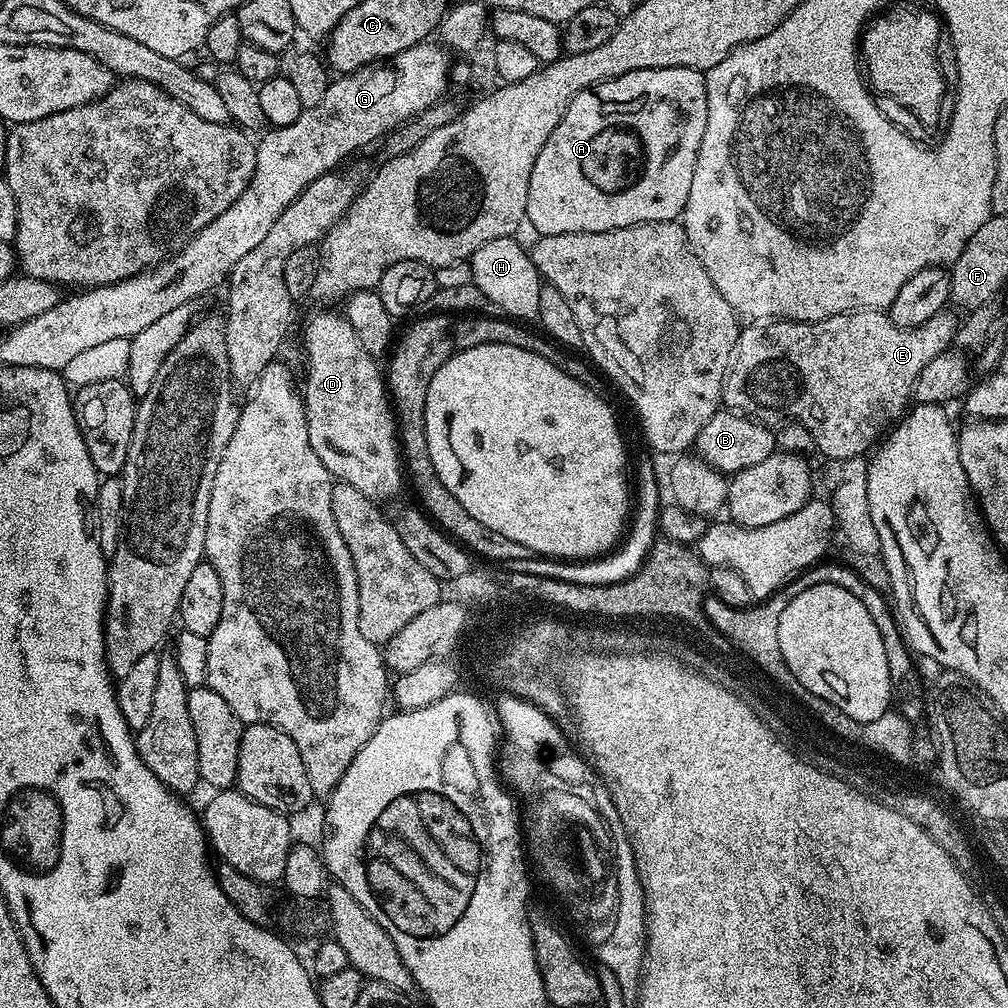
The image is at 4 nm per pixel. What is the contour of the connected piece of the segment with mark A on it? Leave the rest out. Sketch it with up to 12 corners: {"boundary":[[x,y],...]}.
{"boundary":[[693,68],[582,90],[530,170],[536,234],[683,217]]}

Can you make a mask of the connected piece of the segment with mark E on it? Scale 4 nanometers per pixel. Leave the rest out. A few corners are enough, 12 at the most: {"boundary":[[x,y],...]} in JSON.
{"boundary":[[879,308],[741,327],[723,407],[753,396],[819,455],[871,453],[958,316]]}

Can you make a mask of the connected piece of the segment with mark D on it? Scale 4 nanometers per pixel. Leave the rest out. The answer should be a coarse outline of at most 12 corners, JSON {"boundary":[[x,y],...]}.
{"boundary":[[339,311],[304,320],[304,413],[333,481],[400,492],[377,357]]}

